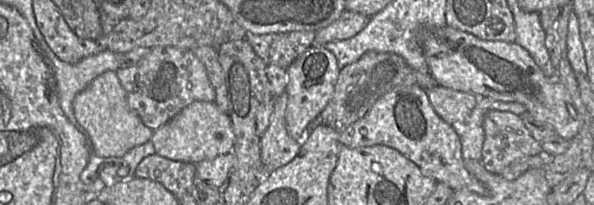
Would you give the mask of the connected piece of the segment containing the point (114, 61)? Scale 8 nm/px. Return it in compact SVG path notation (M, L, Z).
M104 50L75 64L63 62L57 56L53 58L60 107L65 116L80 130L83 131L74 115L74 98L97 76L106 71L116 72L120 67L122 55Z

